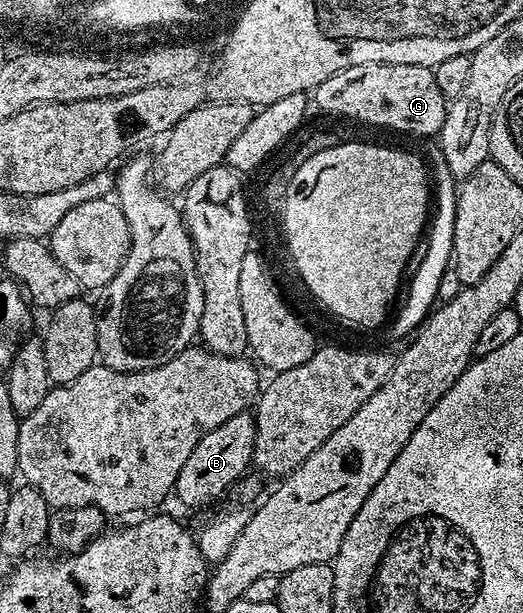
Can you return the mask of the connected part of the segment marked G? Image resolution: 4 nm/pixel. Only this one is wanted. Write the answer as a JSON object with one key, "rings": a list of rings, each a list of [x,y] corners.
{"rings":[[[393,63],[350,65],[350,69],[342,69],[326,77],[326,81],[315,89],[314,103],[328,115],[345,115],[360,123],[373,123],[376,127],[389,127],[392,131],[409,131],[412,135],[432,137],[439,136],[449,106],[442,89],[438,89],[433,68]]]}

